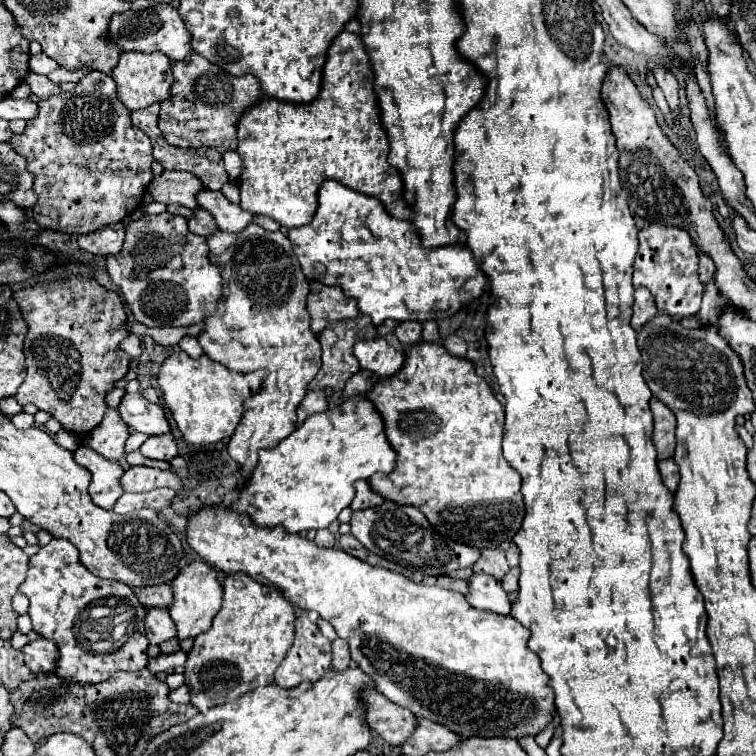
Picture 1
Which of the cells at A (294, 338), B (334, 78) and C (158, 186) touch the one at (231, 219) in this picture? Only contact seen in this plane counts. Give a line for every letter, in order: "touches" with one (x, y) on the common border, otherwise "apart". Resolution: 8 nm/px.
A: touches (234, 231)
B: touches (245, 209)
C: touches (195, 197)

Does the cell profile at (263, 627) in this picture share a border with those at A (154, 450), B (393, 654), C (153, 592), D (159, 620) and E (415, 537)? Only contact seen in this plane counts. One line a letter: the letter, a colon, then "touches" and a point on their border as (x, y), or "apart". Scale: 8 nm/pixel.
A: apart
B: touches (266, 585)
C: apart
D: apart
E: apart

